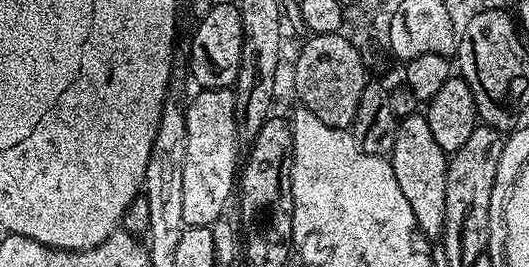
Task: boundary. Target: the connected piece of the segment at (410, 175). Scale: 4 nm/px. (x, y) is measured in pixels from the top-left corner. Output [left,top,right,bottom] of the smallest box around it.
[389,115,448,238]

